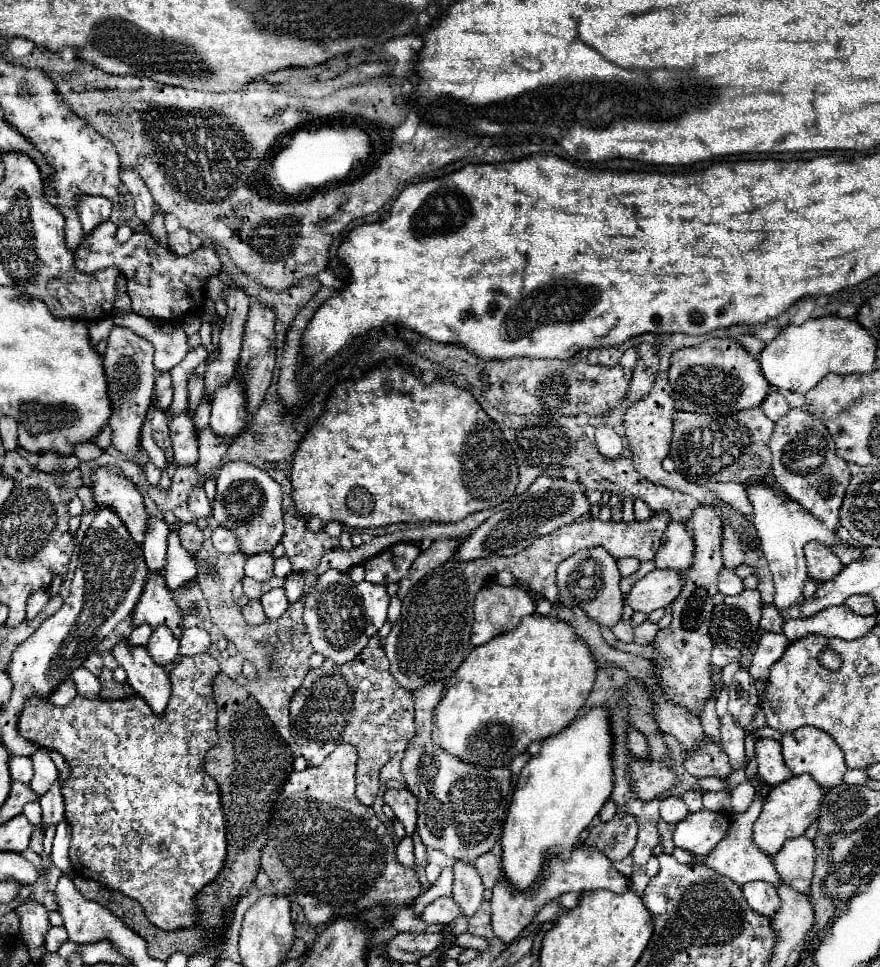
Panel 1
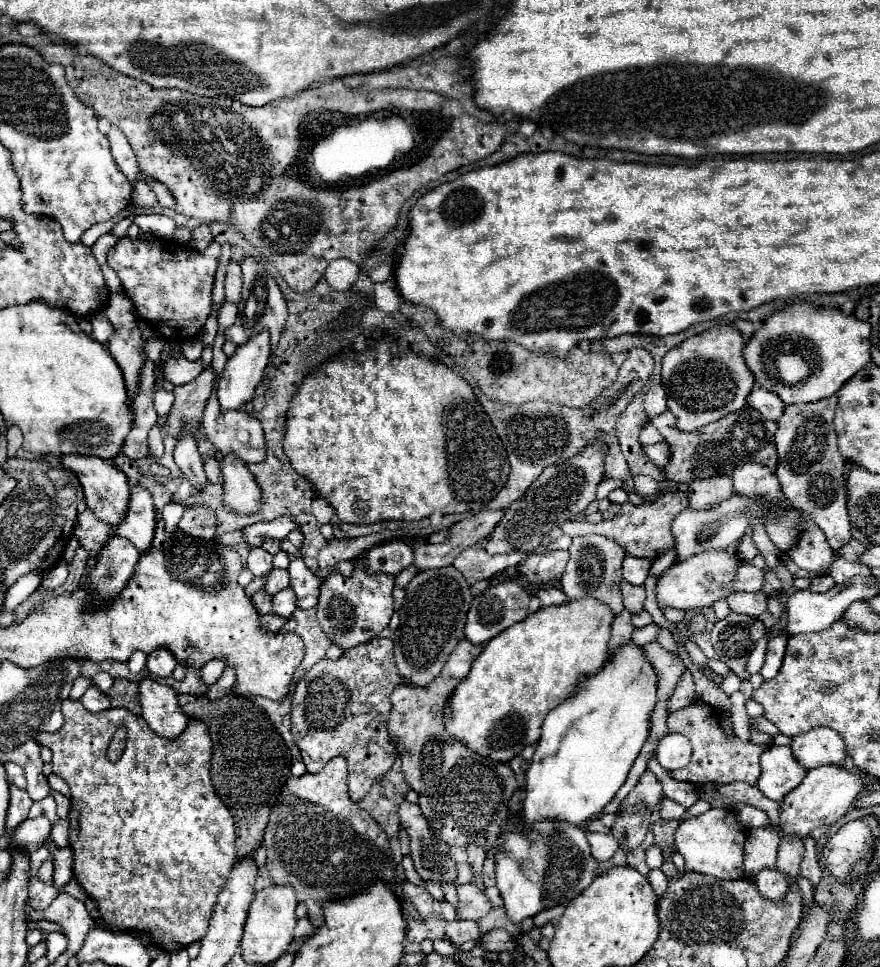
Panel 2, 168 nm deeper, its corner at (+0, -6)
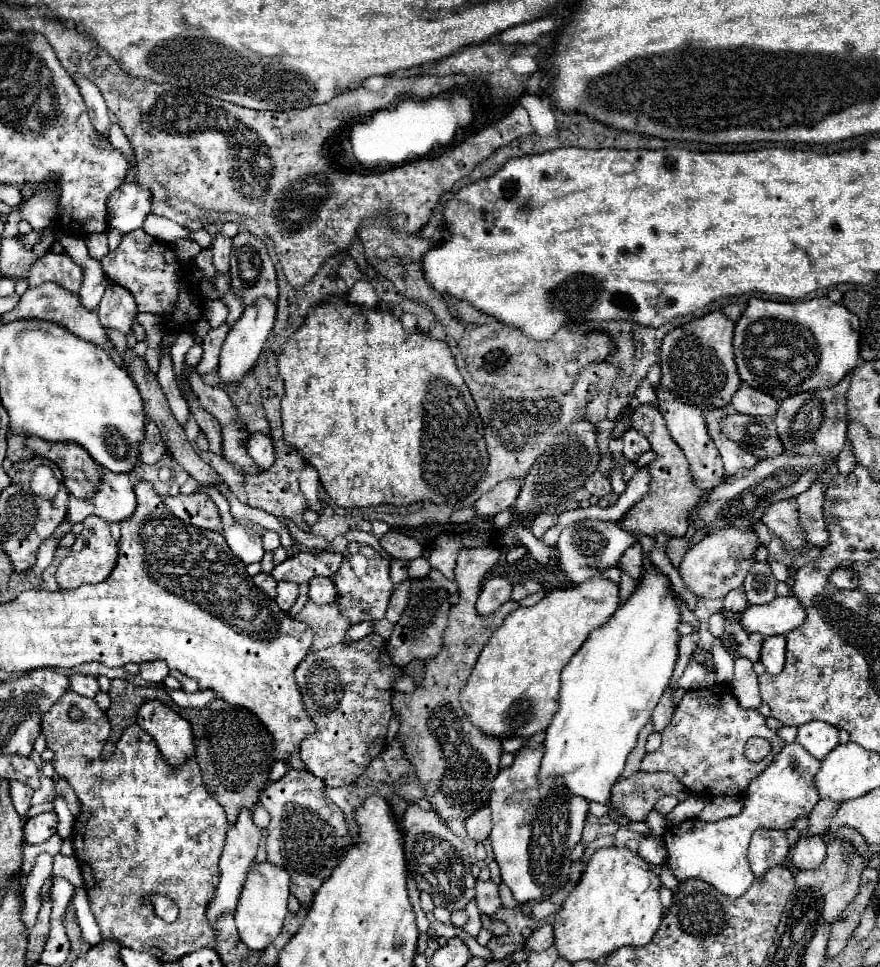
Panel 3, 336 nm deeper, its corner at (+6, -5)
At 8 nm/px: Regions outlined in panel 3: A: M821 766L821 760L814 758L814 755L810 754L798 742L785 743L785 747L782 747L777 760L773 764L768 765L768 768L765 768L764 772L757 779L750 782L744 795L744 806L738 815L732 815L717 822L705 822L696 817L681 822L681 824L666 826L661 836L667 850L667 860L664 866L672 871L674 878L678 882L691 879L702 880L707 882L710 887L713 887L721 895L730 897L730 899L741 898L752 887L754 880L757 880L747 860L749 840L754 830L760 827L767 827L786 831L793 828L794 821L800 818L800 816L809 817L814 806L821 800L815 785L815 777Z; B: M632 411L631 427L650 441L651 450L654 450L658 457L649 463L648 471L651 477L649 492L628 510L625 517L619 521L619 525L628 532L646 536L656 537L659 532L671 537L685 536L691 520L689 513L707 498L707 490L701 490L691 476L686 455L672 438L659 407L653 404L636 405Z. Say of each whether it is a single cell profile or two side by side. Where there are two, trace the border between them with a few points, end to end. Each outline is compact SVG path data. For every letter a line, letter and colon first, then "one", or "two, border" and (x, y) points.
A: one
B: one

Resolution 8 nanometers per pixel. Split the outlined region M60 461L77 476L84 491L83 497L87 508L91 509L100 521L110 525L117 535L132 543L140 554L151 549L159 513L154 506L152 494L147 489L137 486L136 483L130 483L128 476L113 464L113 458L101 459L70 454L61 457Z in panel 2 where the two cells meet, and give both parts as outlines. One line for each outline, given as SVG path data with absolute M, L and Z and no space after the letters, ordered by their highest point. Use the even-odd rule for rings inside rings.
M70 454L60 458L61 464L72 471L77 476L78 482L84 491L84 500L87 508L93 511L94 515L104 522L105 525L110 525L112 530L115 530L128 515L130 503L131 483L126 474L120 471L113 464L113 458L101 459L91 456L76 456Z
M131 483L128 515L116 527L115 533L132 543L140 554L146 553L155 540L158 515L152 494Z

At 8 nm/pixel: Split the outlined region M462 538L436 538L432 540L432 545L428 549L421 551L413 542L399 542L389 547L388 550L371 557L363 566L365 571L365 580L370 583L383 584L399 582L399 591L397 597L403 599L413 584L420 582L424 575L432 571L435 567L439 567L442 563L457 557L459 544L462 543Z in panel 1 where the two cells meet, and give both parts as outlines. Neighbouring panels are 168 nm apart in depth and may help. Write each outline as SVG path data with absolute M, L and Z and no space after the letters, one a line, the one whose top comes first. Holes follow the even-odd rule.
M436 538L432 540L432 545L428 549L422 550L416 560L412 562L408 574L399 582L397 597L403 599L413 584L420 582L424 575L439 567L442 563L457 557L459 544L462 538Z
M413 542L395 543L388 550L371 557L363 564L365 580L384 586L400 582L408 574L412 562L420 552L421 549Z

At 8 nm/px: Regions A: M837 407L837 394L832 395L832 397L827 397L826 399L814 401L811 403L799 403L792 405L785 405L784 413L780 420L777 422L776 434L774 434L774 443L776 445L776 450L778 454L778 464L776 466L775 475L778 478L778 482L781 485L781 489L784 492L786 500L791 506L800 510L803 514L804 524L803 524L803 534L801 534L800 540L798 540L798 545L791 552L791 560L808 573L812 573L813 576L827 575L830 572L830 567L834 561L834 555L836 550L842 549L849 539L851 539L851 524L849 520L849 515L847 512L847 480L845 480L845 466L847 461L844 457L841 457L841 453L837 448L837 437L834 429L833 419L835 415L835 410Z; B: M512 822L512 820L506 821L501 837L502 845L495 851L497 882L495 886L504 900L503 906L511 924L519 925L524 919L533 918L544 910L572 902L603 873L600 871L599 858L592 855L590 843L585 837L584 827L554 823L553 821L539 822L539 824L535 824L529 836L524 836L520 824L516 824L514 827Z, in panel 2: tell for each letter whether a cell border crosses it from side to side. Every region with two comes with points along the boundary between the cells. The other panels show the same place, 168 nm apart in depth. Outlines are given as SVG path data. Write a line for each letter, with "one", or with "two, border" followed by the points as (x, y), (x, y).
A: two, border (803, 514), (824, 534), (827, 544), (834, 551)
B: one

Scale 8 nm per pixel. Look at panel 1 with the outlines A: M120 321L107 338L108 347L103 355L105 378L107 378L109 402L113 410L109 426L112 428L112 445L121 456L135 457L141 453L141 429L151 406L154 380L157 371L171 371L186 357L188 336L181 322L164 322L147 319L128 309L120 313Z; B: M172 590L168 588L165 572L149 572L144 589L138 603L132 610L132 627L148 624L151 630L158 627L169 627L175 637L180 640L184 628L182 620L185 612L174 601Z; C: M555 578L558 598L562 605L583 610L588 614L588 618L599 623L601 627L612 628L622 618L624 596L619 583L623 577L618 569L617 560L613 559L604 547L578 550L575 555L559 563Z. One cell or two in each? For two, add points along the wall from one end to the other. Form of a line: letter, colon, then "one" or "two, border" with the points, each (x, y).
A: two, border (117, 325), (131, 328), (153, 346), (152, 363), (157, 370)
B: one
C: one

